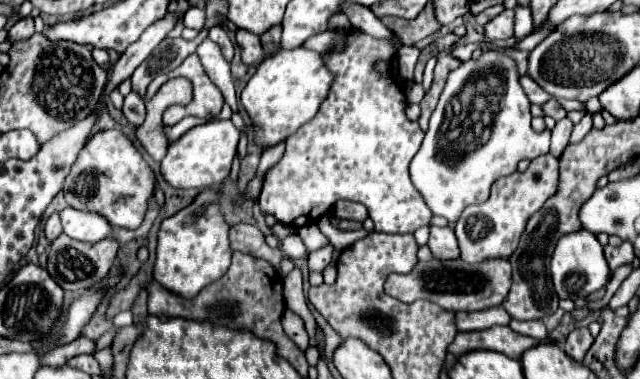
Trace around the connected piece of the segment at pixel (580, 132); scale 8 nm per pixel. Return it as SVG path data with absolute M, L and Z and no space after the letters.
M585 114L585 118L579 122L579 124L575 124L575 128L573 128L573 132L571 132L571 138L569 138L569 144L577 144L577 142L581 142L583 138L585 138L585 134L591 130L591 116L593 114Z

